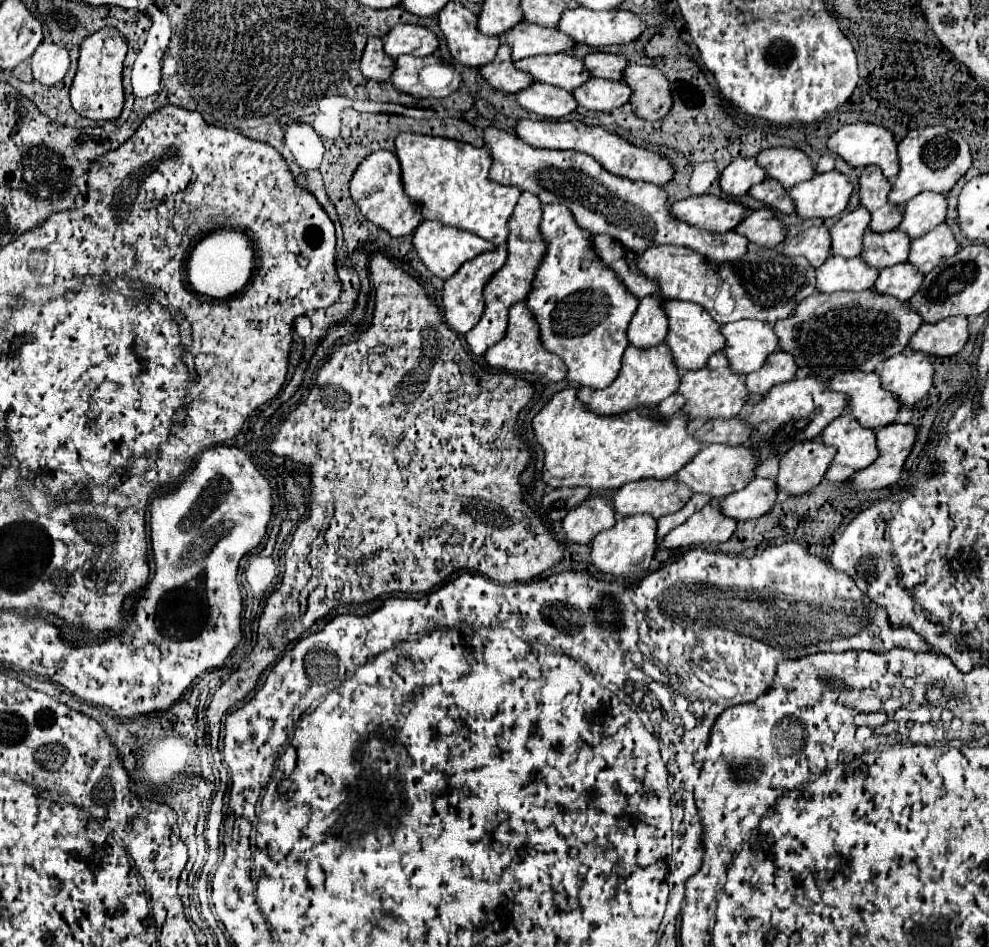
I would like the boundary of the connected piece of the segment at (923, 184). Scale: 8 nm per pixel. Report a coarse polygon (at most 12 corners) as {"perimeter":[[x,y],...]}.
{"perimeter":[[945,126],[899,142],[889,202],[947,194],[971,166],[971,150]]}

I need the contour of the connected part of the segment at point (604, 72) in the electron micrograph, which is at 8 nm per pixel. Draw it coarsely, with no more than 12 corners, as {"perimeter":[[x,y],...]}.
{"perimeter":[[591,52],[583,62],[591,76],[619,80],[623,56]]}

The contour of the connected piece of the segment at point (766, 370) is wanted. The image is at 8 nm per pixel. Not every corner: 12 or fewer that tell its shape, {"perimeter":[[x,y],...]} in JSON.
{"perimeter":[[783,350],[767,356],[759,370],[745,376],[751,394],[793,380],[795,360]]}

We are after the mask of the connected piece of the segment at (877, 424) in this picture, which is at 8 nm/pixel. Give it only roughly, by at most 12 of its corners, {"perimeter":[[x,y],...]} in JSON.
{"perimeter":[[835,374],[827,388],[849,400],[865,428],[895,422],[901,408],[879,376]]}

